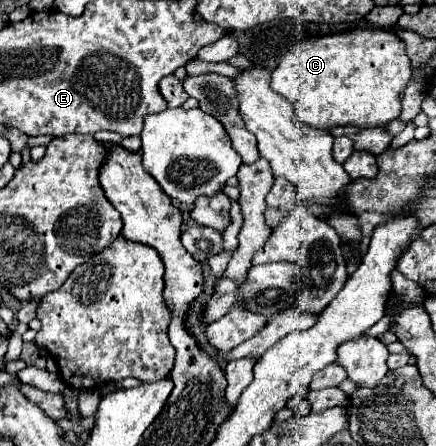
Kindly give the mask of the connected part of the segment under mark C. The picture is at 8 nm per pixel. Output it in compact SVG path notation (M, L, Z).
M383 29L305 39L293 45L271 75L271 87L287 97L297 117L315 129L353 125L359 129L385 127L401 115L401 97L411 79L405 43Z

